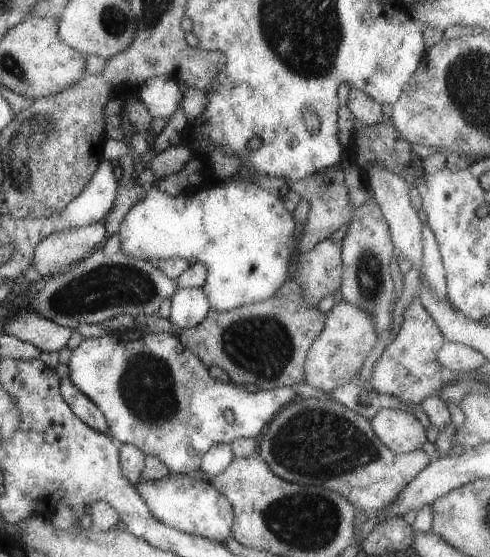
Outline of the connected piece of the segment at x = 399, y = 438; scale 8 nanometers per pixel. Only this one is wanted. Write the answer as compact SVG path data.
M380 408L370 424L378 439L397 454L419 450L427 441L426 427L407 410Z

